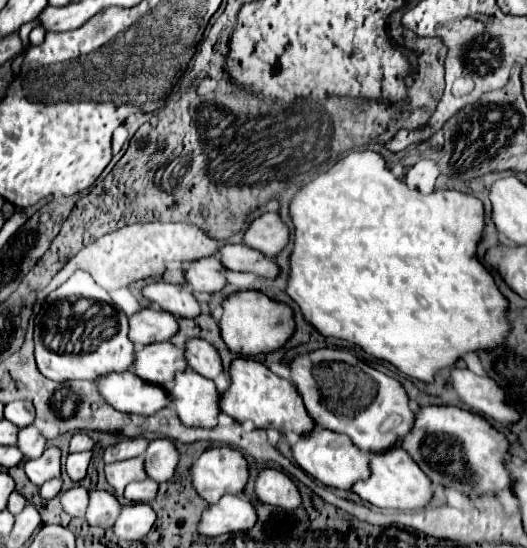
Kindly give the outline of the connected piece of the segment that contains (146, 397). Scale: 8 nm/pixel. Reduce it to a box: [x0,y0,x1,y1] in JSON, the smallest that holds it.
[97,372,169,414]

